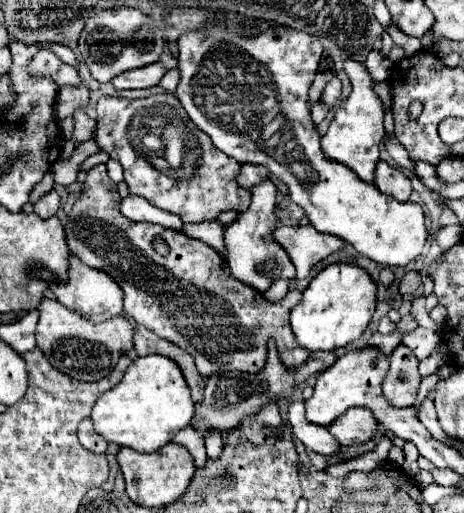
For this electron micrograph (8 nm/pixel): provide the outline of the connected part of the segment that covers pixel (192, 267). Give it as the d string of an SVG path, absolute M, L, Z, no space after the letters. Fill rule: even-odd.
M105 164L93 166L91 170L87 170L83 192L71 208L65 234L69 236L67 246L73 256L77 256L89 268L103 270L121 286L121 290L125 292L125 312L137 324L153 330L157 336L187 350L195 358L197 370L203 378L209 378L211 374L225 372L225 370L259 372L265 364L271 342L277 348L283 364L293 368L305 362L309 352L305 352L293 340L293 332L289 328L289 312L301 300L299 290L289 290L281 302L275 304L267 302L259 290L255 288L251 290L251 286L235 280L229 272L229 266L225 264L225 258L223 256L219 258L219 254L207 244L201 244L201 240L189 238L179 230L171 230L159 224L129 220L119 212L119 206L121 206L121 196L117 192L117 184L107 176ZM155 236L161 236L169 244L171 256L161 258L153 252L151 240Z

